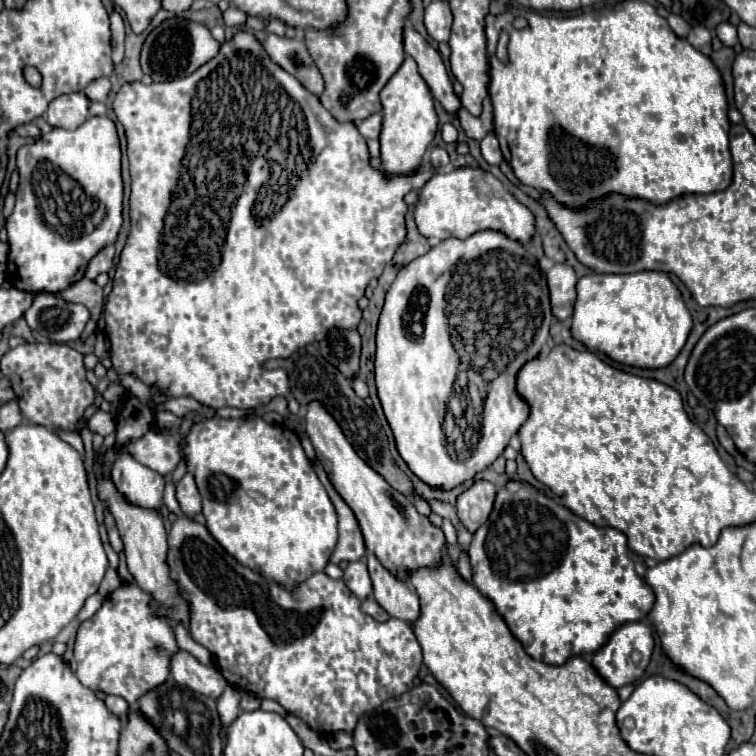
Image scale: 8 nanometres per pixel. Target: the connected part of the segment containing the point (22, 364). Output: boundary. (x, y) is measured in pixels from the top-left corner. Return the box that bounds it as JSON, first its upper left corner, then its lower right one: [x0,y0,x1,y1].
[1,344,95,430]

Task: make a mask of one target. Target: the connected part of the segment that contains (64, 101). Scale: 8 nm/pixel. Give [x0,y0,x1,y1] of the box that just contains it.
[47,92,89,130]

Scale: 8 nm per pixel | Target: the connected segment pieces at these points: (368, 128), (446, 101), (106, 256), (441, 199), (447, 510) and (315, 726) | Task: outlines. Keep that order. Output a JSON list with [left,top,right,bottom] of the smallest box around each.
[[357,112,383,140],[403,26,461,112],[85,246,115,280],[413,166,535,244],[427,500,455,518],[167,518,423,736]]

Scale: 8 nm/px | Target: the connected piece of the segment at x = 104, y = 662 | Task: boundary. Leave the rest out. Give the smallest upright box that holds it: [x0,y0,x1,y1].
[73,584,179,704]

